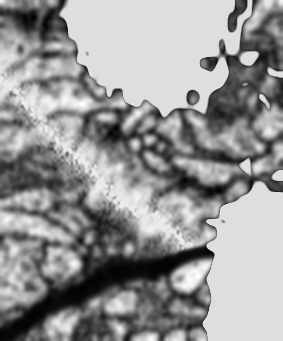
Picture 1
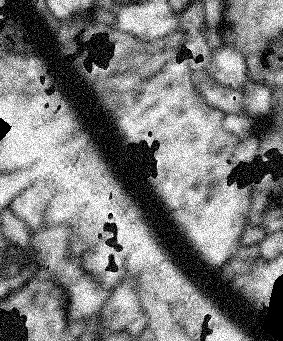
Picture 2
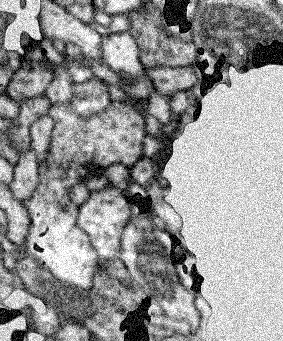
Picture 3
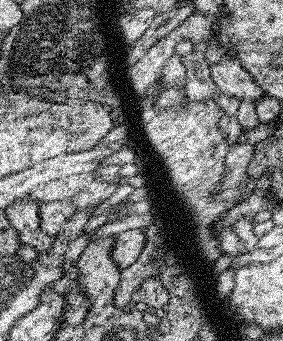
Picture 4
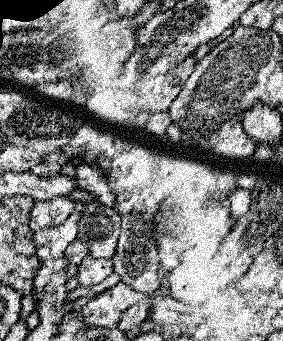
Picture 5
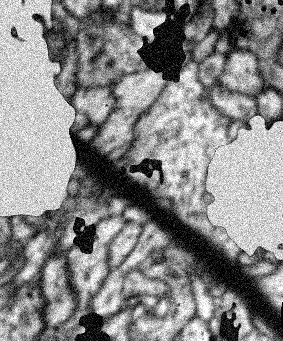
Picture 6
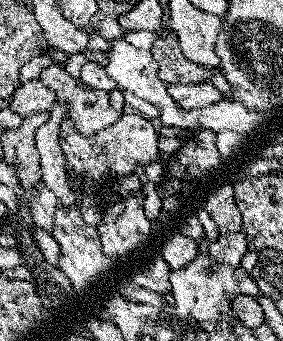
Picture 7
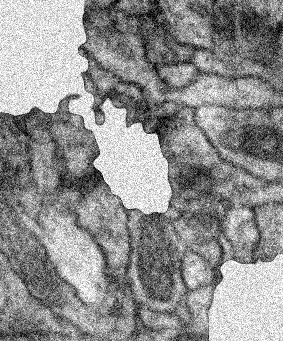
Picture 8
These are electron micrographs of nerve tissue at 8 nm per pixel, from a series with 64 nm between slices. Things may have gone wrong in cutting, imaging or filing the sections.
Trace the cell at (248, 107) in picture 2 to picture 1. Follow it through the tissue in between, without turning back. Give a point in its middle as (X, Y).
(209, 174)

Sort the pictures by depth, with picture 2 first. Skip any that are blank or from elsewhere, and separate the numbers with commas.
2, 6, 4, 3, 7, 8, 1, 5

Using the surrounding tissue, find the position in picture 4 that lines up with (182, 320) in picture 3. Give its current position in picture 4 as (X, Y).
(134, 299)

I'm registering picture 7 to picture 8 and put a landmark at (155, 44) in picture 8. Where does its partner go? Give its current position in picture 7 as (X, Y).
(170, 61)

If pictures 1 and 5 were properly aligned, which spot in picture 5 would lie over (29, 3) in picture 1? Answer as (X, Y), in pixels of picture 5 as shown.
(35, 31)

